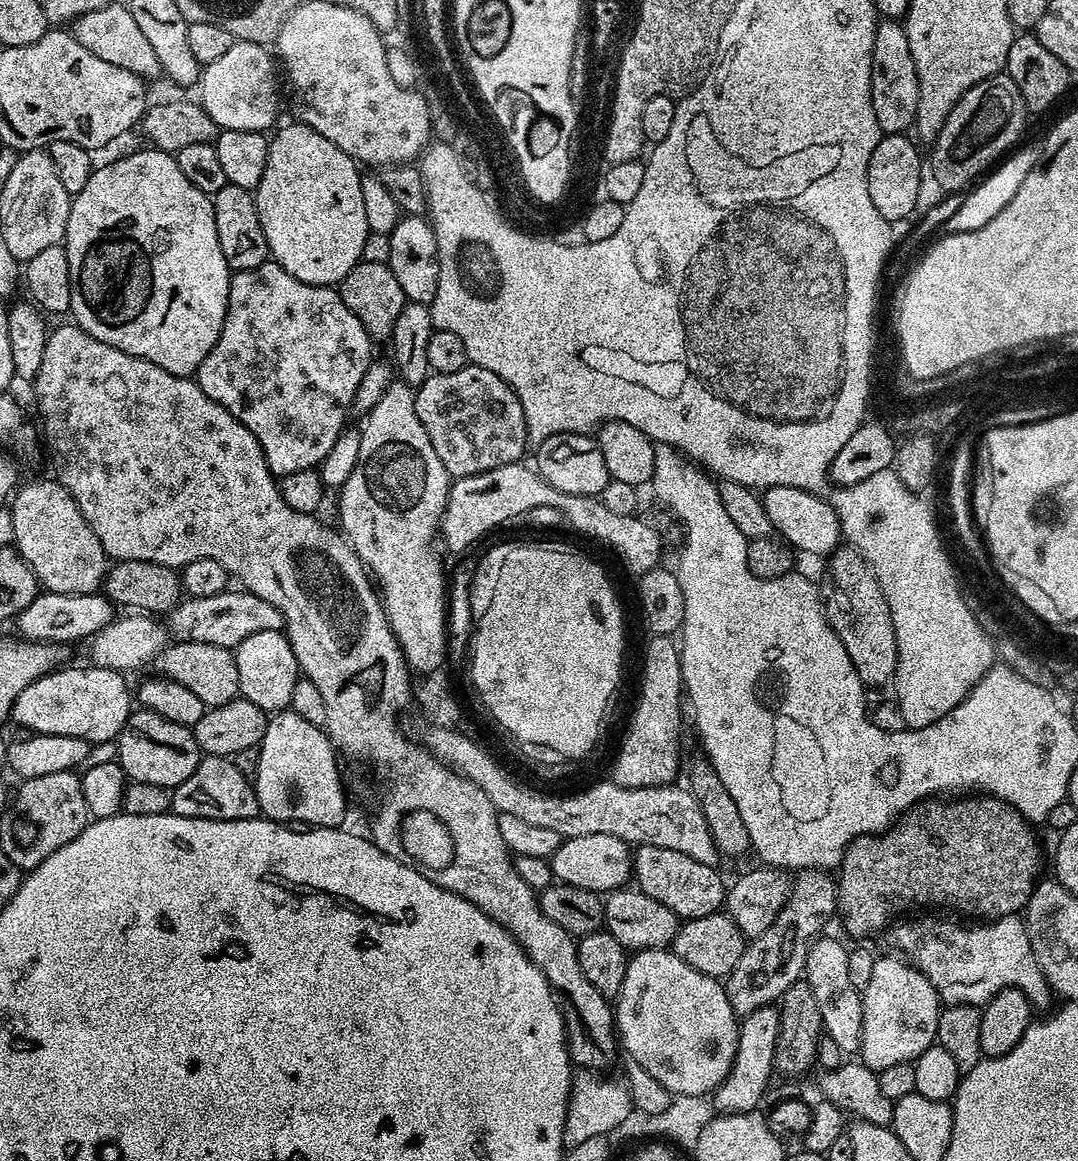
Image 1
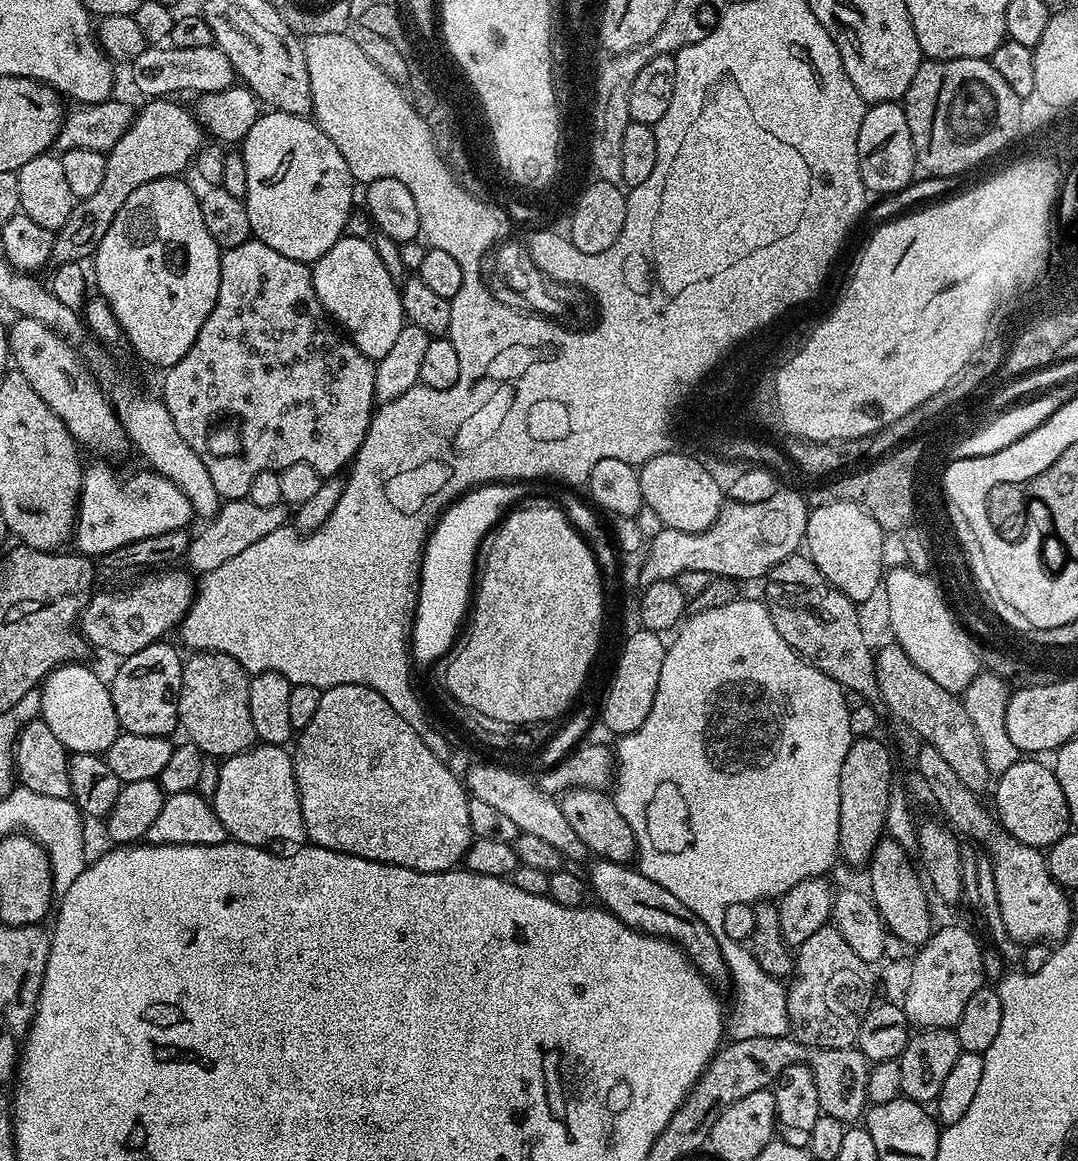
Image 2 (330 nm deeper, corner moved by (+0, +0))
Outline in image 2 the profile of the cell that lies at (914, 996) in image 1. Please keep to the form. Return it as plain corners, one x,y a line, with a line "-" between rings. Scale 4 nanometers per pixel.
948,924
945,928
937,927
916,953
912,966
910,964
909,985
902,1001
909,1025
920,1030
955,1029
958,1018
962,1018
962,1009
974,990
985,987
985,949
980,949
980,944
970,929
963,928
960,924

